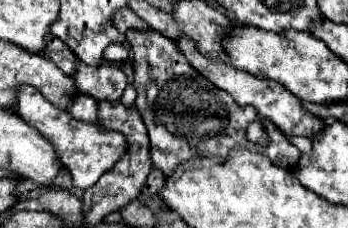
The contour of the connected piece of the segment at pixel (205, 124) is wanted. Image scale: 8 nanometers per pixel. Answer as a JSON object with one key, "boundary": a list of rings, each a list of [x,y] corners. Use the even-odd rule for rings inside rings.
{"boundary":[[[129,29],[125,33],[127,41],[135,53],[135,89],[137,89],[137,109],[147,125],[151,139],[151,159],[157,169],[165,175],[173,173],[181,161],[193,155],[227,155],[233,147],[245,147],[249,151],[265,153],[275,165],[293,169],[299,161],[299,149],[293,147],[283,133],[269,123],[269,143],[257,145],[247,139],[247,125],[257,121],[255,107],[239,107],[233,97],[217,89],[209,79],[197,73],[189,61],[179,53],[173,39],[161,35],[159,31],[137,31]]]}

